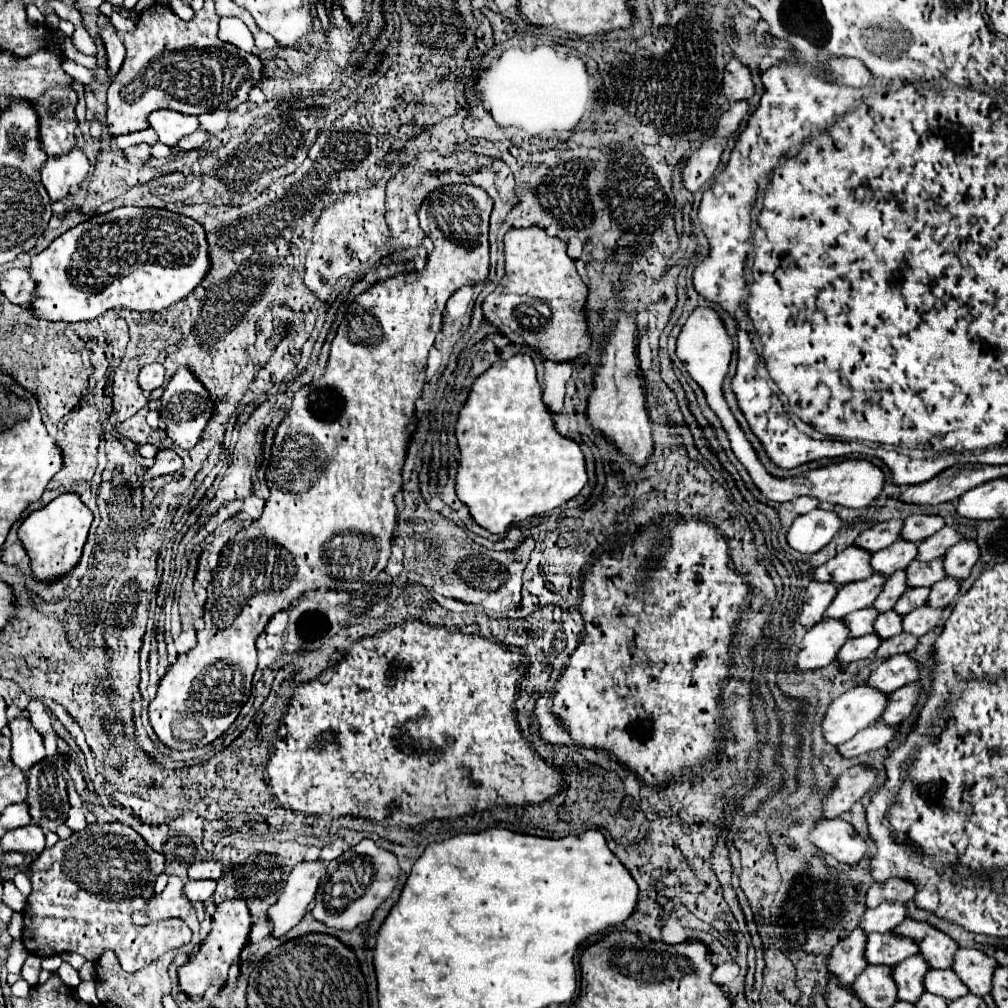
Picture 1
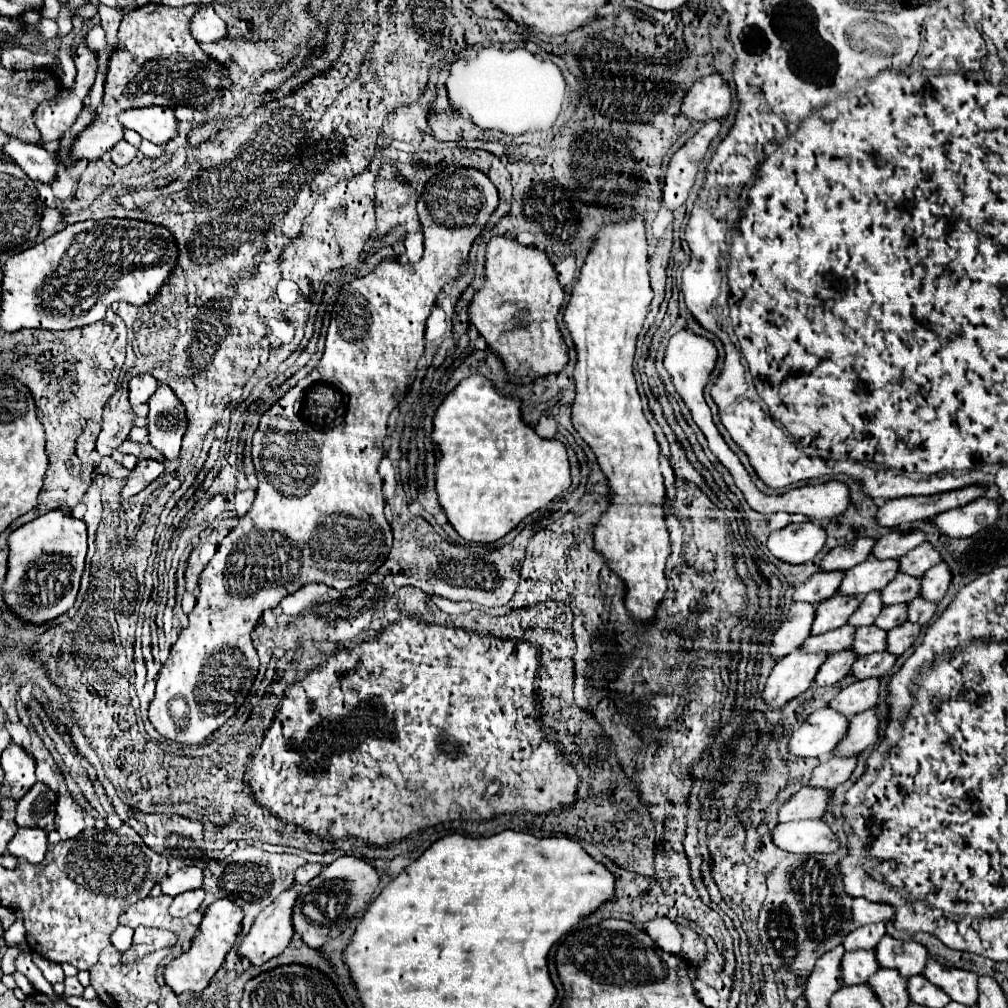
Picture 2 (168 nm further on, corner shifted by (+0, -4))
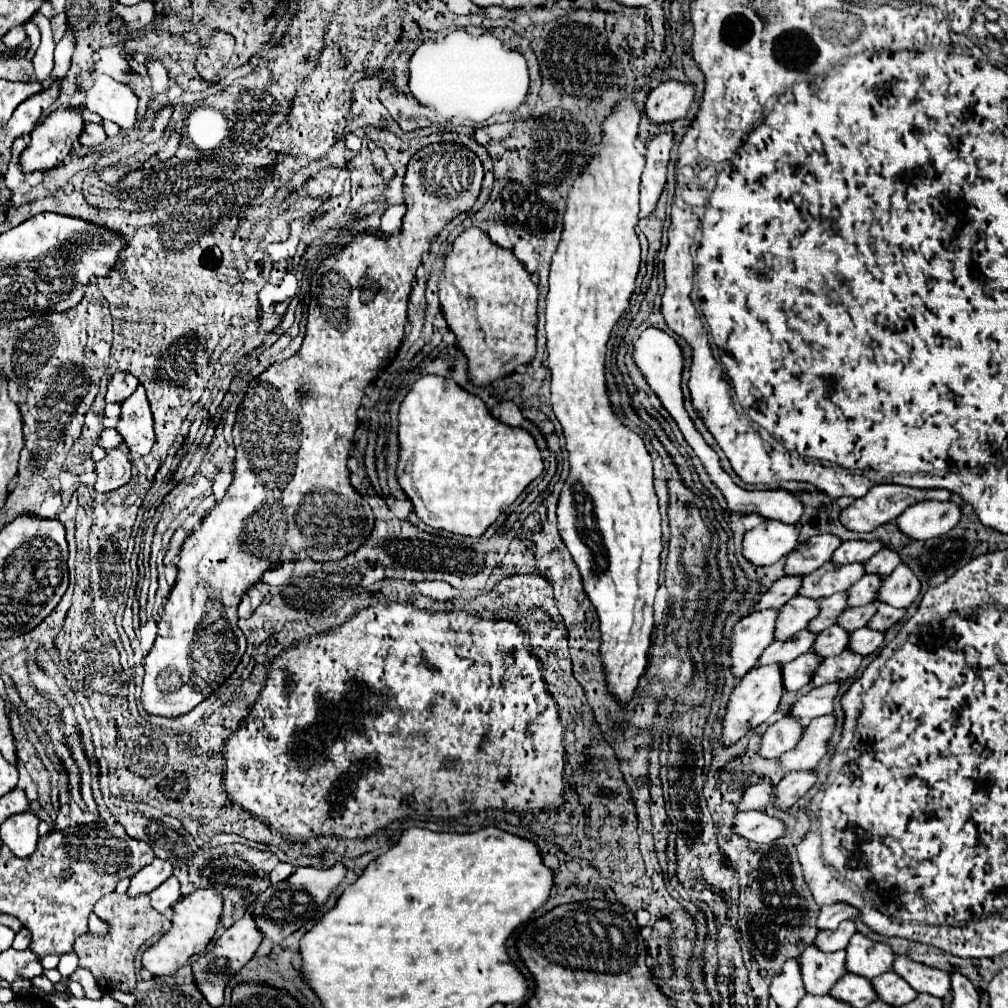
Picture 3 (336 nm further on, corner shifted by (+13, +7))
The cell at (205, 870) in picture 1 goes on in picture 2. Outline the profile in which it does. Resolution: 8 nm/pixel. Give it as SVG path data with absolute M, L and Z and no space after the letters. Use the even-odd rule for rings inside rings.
M186 866L186 868L174 872L172 876L168 876L164 882L160 882L160 886L162 886L164 894L178 896L182 892L202 888L202 882L204 882L204 872L198 866Z

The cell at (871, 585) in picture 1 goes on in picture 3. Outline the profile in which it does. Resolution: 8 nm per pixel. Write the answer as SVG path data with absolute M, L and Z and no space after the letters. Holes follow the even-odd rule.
M799 595L789 599L789 603L785 603L785 607L779 609L779 615L775 619L775 641L785 641L793 637L797 631L805 629L809 619L817 615L817 607L817 599L801 599Z

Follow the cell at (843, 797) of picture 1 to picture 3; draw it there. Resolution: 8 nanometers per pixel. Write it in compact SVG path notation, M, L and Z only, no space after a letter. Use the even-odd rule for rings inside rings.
M763 781L757 785L749 785L743 791L743 797L737 805L737 811L755 811L755 809L763 809L773 801L773 787L771 783Z

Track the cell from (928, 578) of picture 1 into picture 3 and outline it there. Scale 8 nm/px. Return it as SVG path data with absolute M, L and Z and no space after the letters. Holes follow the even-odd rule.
M863 575L857 583L853 583L853 587L849 587L847 607L859 607L859 605L873 603L873 591L877 591L879 583L881 579L877 579L875 575Z

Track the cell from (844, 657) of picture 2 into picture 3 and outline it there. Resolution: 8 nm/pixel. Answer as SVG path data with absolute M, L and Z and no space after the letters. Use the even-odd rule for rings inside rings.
M809 651L805 655L799 655L795 661L781 665L783 689L785 691L799 691L803 685L807 685L809 675L817 669L817 663L821 663L821 659L817 659L817 655L813 655L813 651Z

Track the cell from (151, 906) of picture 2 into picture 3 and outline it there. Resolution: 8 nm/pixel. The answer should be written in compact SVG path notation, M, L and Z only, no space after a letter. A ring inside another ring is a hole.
M109 893L101 901L97 901L93 913L109 925L109 933L107 935L85 933L75 941L73 951L79 955L79 965L95 975L103 991L111 991L111 989L131 991L135 987L133 957L147 939L165 931L165 917L151 907L147 895L129 899L127 895L119 895L119 893Z

